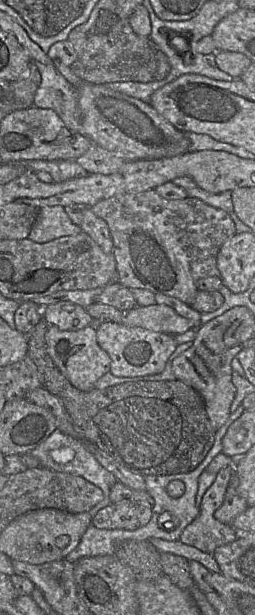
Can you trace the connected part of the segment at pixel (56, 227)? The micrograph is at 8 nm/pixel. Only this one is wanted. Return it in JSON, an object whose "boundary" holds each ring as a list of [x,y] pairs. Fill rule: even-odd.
{"boundary":[[[45,206],[39,210],[28,239],[36,243],[46,243],[81,232],[81,227],[71,221],[63,206]]]}

